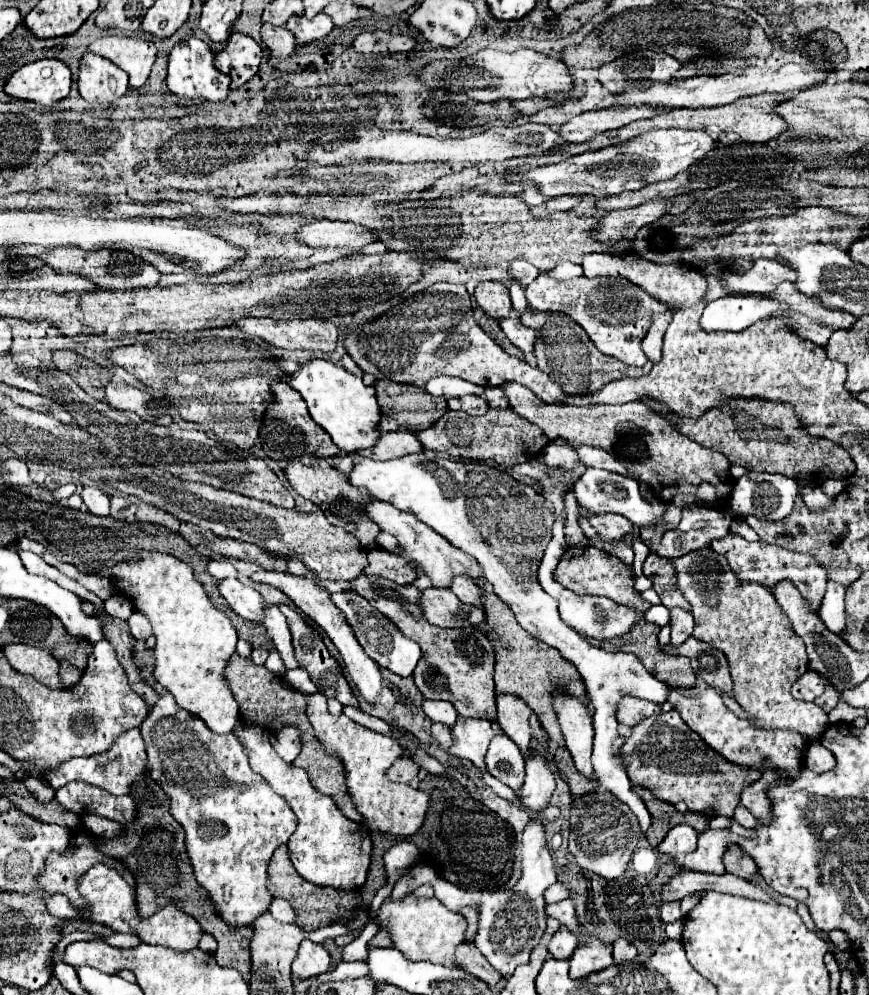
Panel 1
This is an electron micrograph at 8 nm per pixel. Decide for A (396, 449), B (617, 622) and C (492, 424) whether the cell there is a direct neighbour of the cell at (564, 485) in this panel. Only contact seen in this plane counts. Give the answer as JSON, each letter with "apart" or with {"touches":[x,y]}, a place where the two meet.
{"A":"apart","B":{"touches":[560,517]},"C":{"touches":[521,463]}}

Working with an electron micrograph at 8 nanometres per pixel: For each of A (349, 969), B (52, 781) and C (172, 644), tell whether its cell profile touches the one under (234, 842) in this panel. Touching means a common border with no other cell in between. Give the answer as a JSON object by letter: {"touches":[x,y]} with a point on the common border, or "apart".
{"A":"apart","B":{"touches":[145,749]},"C":{"touches":[195,715]}}

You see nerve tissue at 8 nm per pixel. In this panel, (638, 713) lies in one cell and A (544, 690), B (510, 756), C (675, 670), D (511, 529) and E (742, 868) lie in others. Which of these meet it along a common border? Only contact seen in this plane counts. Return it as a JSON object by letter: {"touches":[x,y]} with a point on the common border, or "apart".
{"A":"apart","B":"apart","C":"apart","D":{"touches":[632,696]},"E":"apart"}

